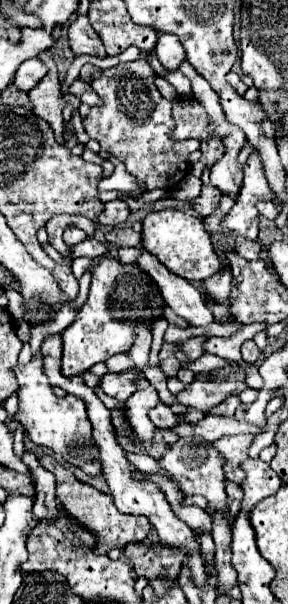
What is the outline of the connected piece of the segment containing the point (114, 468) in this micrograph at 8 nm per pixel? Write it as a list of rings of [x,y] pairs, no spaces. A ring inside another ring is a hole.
[[[47,334],[47,336],[45,336],[43,346],[41,346],[45,376],[49,378],[51,386],[59,386],[59,388],[63,388],[67,394],[73,394],[73,396],[85,400],[85,404],[87,404],[87,414],[89,414],[89,420],[91,420],[91,424],[93,424],[93,440],[95,440],[97,446],[99,446],[101,462],[103,462],[103,468],[105,468],[105,480],[107,480],[107,484],[109,484],[109,490],[111,490],[111,494],[113,494],[113,500],[115,500],[117,510],[121,510],[123,514],[133,514],[133,516],[145,516],[145,518],[149,518],[149,522],[153,524],[153,528],[155,528],[157,534],[159,534],[161,544],[165,544],[165,546],[175,546],[175,548],[185,548],[185,550],[187,550],[187,556],[189,556],[187,566],[189,566],[191,572],[193,572],[193,582],[195,582],[195,586],[205,586],[207,572],[205,572],[205,564],[203,564],[203,560],[201,560],[199,544],[197,544],[197,538],[195,538],[193,530],[191,530],[183,520],[179,520],[179,518],[173,514],[173,510],[171,510],[171,506],[169,506],[165,494],[161,494],[161,490],[159,490],[153,482],[149,482],[149,480],[145,480],[145,478],[143,478],[143,480],[133,478],[133,472],[135,472],[137,468],[129,462],[125,450],[117,444],[115,432],[113,432],[113,428],[111,428],[111,426],[113,426],[113,424],[111,424],[111,410],[105,408],[105,404],[95,396],[95,392],[93,392],[79,376],[65,378],[65,376],[61,374],[61,350],[63,350],[61,344],[63,344],[63,342],[61,342],[61,334]]]

